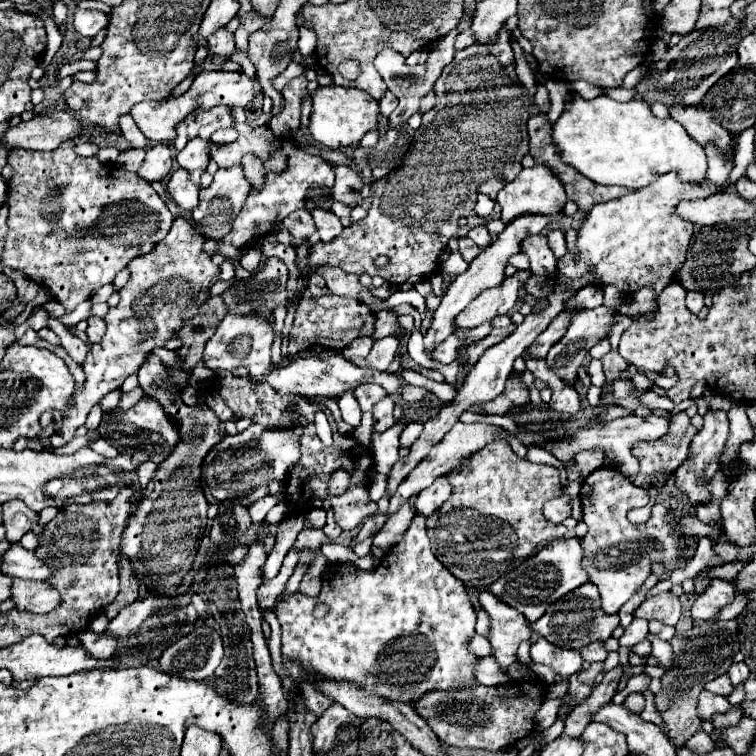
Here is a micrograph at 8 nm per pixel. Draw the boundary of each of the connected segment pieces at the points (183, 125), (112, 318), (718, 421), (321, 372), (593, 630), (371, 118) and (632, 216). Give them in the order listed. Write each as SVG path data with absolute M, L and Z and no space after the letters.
M211 108L207 112L193 112L185 120L177 124L177 138L173 146L181 150L191 138L205 138L209 140L211 134L219 128L231 128L235 122L231 118L231 108Z
M175 218L169 234L147 254L137 256L129 262L131 280L119 290L121 302L115 308L109 308L105 322L107 334L99 344L89 348L87 360L83 364L83 372L87 376L81 390L73 394L73 406L65 408L61 418L61 426L53 422L55 434L65 442L75 438L79 426L85 424L87 414L99 400L111 390L121 388L123 380L129 374L135 374L139 364L147 358L147 354L163 346L165 340L173 338L173 334L199 310L199 304L207 300L207 290L215 284L219 266L211 262L211 256L203 252L203 236L195 232L193 224L185 218Z
M709 410L703 428L693 436L687 460L677 468L677 486L689 496L691 504L707 500L707 490L699 488L695 480L699 476L711 476L719 468L725 442L729 438L729 418L725 410Z
M335 354L335 356L329 356L329 358L315 358L315 356L297 356L293 358L287 366L281 366L281 368L273 368L273 372L267 376L267 382L279 392L279 394L289 394L289 392L295 392L295 394L301 394L305 398L313 398L313 396L319 396L319 398L333 398L333 400L339 400L347 390L353 390L361 384L367 384L367 382L375 382L375 384L381 384L387 392L399 392L401 390L401 378L399 374L389 374L389 372L379 372L379 370L367 370L367 368L359 368L355 366L353 362L345 360L343 356Z
M587 582L587 584L579 586L575 592L569 592L567 596L559 598L555 604L551 604L551 608L547 608L547 612L531 626L533 626L535 634L543 636L551 644L569 648L569 650L579 650L591 642L609 638L613 634L613 630L619 626L619 616L603 612L601 600L599 600L599 588L593 582Z
M319 86L313 94L313 110L311 110L311 122L309 132L313 140L325 148L347 148L353 144L359 144L361 138L377 130L377 116L379 116L379 102L373 100L367 92L357 88L341 88L341 86Z
M707 144L705 152L709 160L707 180L711 180L707 188L699 184L683 184L675 178L675 172L667 172L657 176L657 180L649 186L633 190L627 196L595 204L577 228L575 248L579 256L575 258L575 254L567 250L567 254L557 260L555 280L559 284L567 284L567 280L575 280L591 272L595 282L615 286L623 296L633 296L643 286L653 286L655 296L659 296L659 292L663 292L663 288L673 280L677 268L683 266L689 238L695 232L695 226L675 216L675 206L687 198L715 194L719 184L727 184L733 168L733 162L725 162L723 154L713 144Z

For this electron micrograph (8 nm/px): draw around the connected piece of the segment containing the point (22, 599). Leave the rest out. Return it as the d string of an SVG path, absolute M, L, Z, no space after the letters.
M13 578L11 600L15 602L17 610L49 612L59 604L59 592L55 592L55 588L51 588L47 582Z

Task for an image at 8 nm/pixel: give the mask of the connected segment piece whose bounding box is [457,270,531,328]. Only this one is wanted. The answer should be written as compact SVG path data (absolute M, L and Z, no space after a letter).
M517 270L513 276L507 276L499 286L489 288L487 294L479 294L463 312L457 316L457 324L461 328L477 328L479 324L511 312L515 306L519 292L525 288L531 272L529 270Z

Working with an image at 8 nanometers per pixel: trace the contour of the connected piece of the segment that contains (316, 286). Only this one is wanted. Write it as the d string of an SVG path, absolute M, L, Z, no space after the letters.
M311 274L309 284L295 312L295 322L289 334L289 354L295 356L301 350L307 350L315 344L329 350L343 350L355 338L373 336L373 332L375 332L375 314L367 306L363 306L359 300L347 300L331 294L329 288L325 286L325 280L319 274Z

